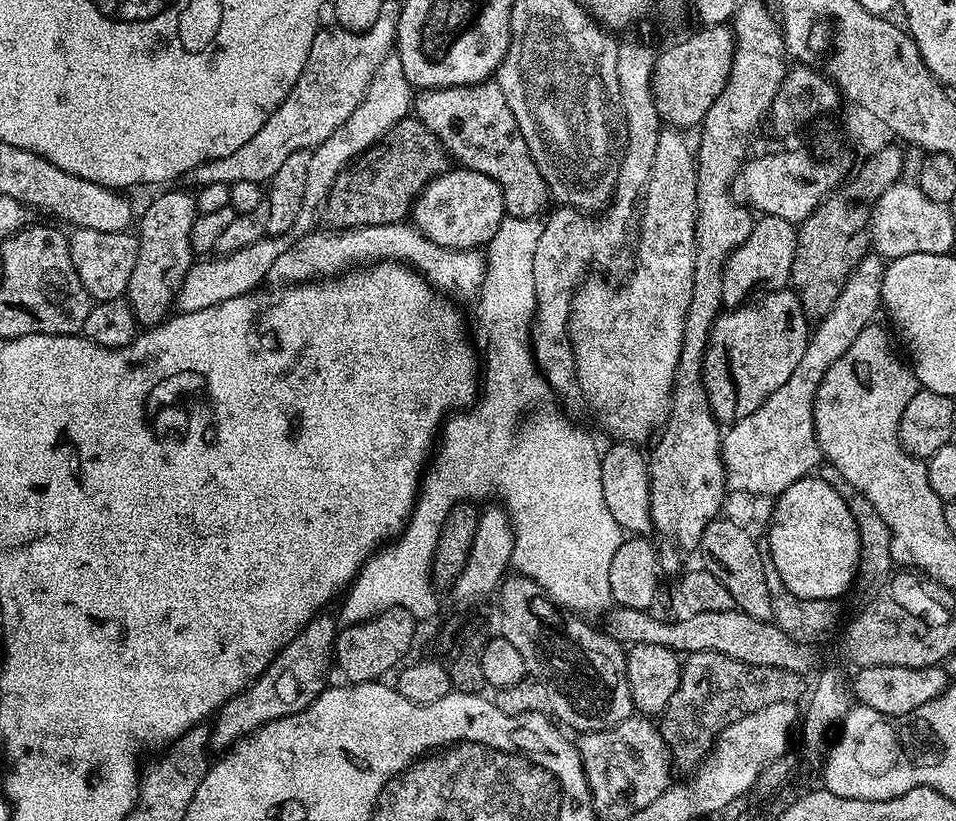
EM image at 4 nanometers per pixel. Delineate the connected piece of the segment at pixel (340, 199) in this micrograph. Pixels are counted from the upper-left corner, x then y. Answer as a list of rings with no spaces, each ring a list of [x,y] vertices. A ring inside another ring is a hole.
[[[399,120],[379,144],[367,148],[351,166],[336,175],[322,209],[323,223],[325,220],[332,230],[401,223],[411,213],[420,191],[449,168],[450,160],[443,146],[421,120]]]

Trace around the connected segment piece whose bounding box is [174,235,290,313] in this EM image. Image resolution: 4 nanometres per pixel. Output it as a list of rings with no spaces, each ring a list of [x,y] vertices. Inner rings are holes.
[[[287,235],[268,236],[263,240],[254,242],[250,246],[242,246],[242,250],[234,250],[227,254],[217,255],[217,260],[208,260],[212,258],[200,258],[192,265],[192,269],[186,274],[186,278],[182,282],[182,286],[176,291],[176,299],[174,308],[177,313],[193,312],[194,310],[206,310],[210,306],[218,306],[222,302],[226,302],[230,298],[238,298],[247,292],[255,292],[267,281],[270,266],[274,266],[274,262],[278,262],[278,254],[282,254],[288,249],[290,243]]]

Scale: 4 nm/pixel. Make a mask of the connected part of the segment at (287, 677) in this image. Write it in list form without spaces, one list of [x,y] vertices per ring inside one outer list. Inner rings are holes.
[[[328,614],[313,616],[311,622],[301,630],[300,634],[295,636],[280,652],[277,652],[273,660],[268,661],[268,668],[259,678],[252,681],[243,692],[227,700],[224,707],[215,713],[214,721],[216,722],[213,725],[211,723],[210,726],[210,744],[213,749],[227,750],[236,743],[239,737],[249,736],[251,732],[258,731],[262,725],[306,710],[306,706],[310,706],[310,702],[314,702],[314,698],[324,691],[329,683],[328,667],[331,669],[334,664],[334,645],[338,631],[337,617],[324,615]]]

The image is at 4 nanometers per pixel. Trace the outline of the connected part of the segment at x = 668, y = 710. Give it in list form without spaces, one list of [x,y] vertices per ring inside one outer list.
[[[690,652],[683,657],[680,681],[670,702],[664,705],[658,730],[664,735],[675,767],[695,770],[713,744],[738,718],[754,714],[774,702],[793,702],[804,688],[805,677],[794,670],[774,666],[747,665],[724,653]]]

